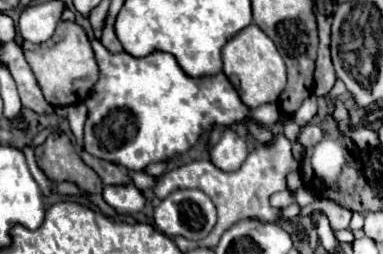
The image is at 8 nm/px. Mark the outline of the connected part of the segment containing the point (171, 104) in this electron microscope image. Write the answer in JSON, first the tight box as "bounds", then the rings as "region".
{"bounds":[84,38,248,172],"region":[[[98,38],[92,40],[92,48],[100,66],[100,80],[86,98],[88,118],[84,124],[84,150],[96,158],[116,162],[132,172],[144,172],[144,168],[152,162],[164,162],[190,150],[200,136],[210,132],[214,126],[232,126],[242,122],[240,118],[248,116],[248,108],[224,72],[192,78],[180,68],[176,58],[166,52],[152,52],[144,58],[134,58],[126,52],[112,54]]]}

